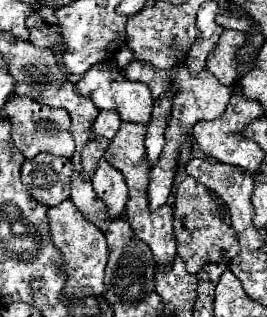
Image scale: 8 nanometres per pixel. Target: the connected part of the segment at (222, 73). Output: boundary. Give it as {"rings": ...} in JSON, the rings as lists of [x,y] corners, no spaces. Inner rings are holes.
{"rings":[[[224,31],[214,53],[208,59],[206,69],[222,83],[222,85],[232,85],[238,75],[236,75],[236,49],[248,41],[248,33],[240,31]]]}

